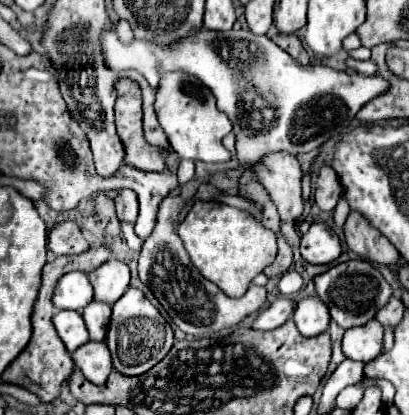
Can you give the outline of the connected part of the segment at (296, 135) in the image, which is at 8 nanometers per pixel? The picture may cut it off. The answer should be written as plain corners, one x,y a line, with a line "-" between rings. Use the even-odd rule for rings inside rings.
114,30
104,32
100,42
106,64
112,70
134,68
152,88
158,86
158,76
162,70
184,70
186,74
200,78
202,84
212,90
216,100
222,102
222,112
230,116
234,126
232,132
236,134
240,166
226,172
234,182
240,180
246,168
260,164
262,158
272,152
298,156
320,148
334,136
344,134
356,112
388,88
386,80
380,76
350,76
320,64
302,66
278,44
268,40
268,36
256,36
250,30
200,30
166,48
146,44
142,40
134,40
132,44
124,46
-
218,52
222,52
222,56
-
244,104
250,108
248,116
242,112

